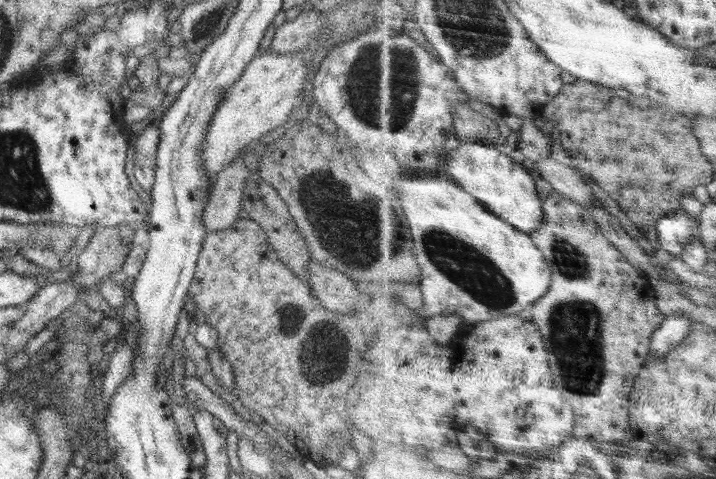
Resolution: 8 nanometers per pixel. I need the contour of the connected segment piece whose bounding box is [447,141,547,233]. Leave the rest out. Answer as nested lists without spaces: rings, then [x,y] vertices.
[[[476,141],[460,143],[457,149],[450,150],[447,165],[454,181],[477,196],[492,212],[510,221],[510,224],[527,233],[545,227],[545,199],[538,192],[535,170],[528,170],[491,143]]]

